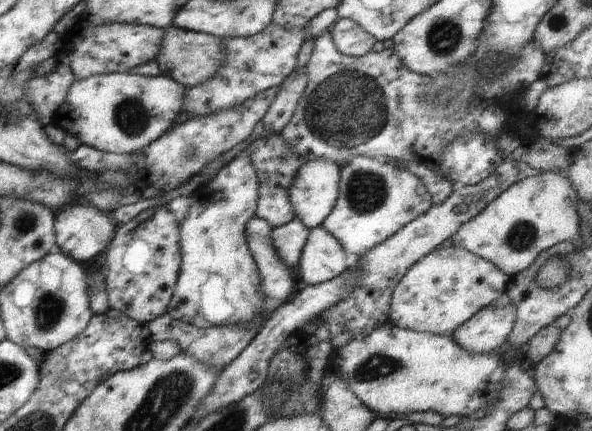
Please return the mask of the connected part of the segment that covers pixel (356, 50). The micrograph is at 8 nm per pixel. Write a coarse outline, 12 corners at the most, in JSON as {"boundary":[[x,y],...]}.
{"boundary":[[347,18],[330,35],[339,53],[362,56],[377,40]]}

